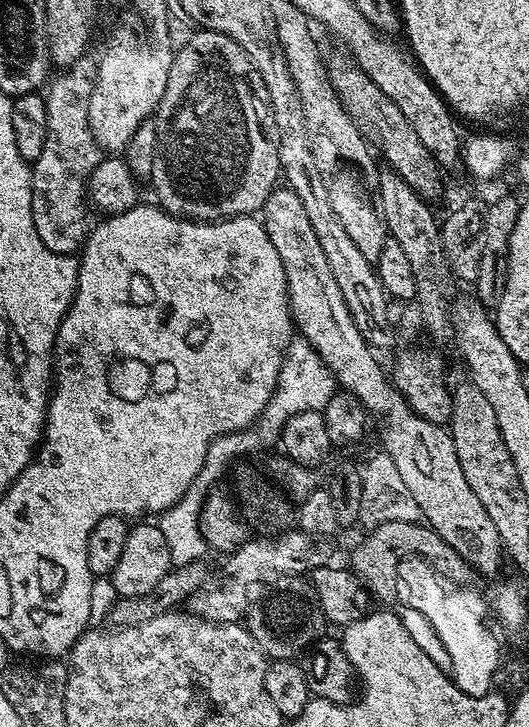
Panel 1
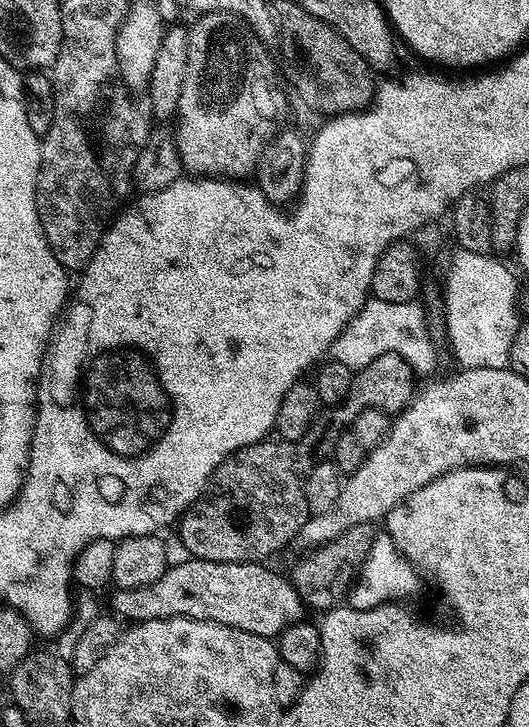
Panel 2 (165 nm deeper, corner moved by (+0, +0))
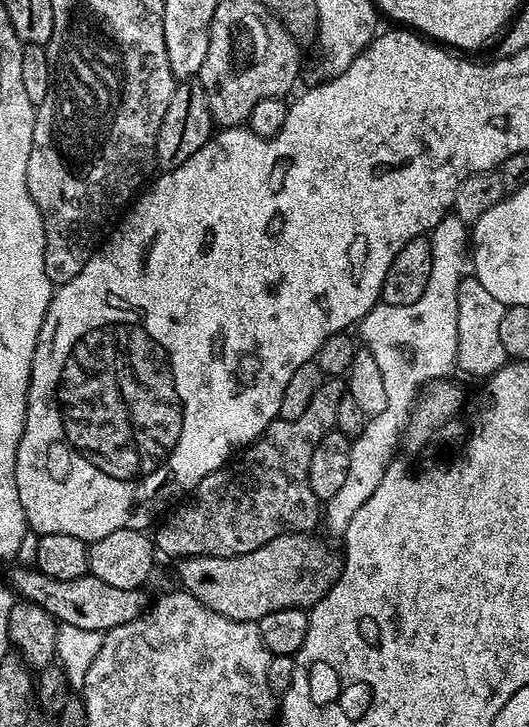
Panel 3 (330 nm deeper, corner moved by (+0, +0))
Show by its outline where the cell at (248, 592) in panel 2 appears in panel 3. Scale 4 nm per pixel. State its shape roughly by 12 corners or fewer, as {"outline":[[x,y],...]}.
{"outline":[[16,568],[15,595],[60,624],[106,633],[150,607],[144,588]]}

